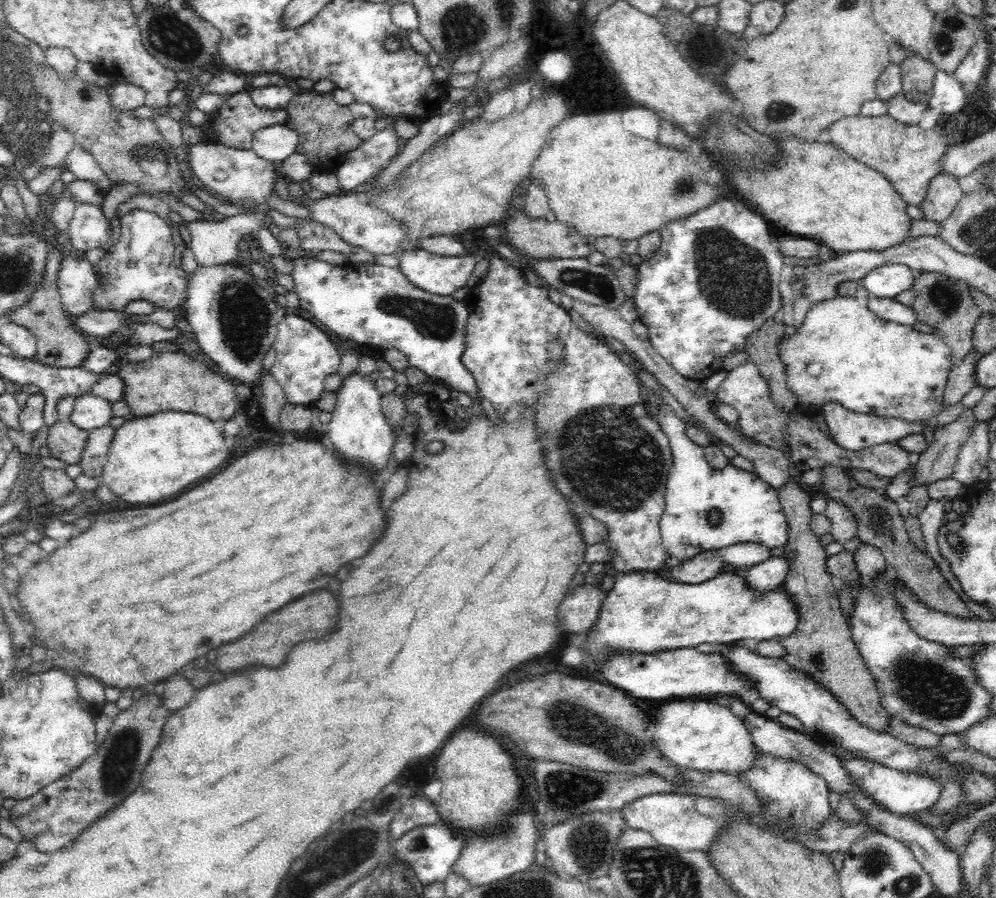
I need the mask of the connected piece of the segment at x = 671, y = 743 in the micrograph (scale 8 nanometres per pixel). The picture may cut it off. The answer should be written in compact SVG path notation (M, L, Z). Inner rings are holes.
M668 699L658 704L656 710L650 710L653 728L651 729L654 745L658 752L672 764L682 769L696 769L702 772L720 771L742 774L753 765L757 748L743 720L736 717L729 708L720 706L713 699Z

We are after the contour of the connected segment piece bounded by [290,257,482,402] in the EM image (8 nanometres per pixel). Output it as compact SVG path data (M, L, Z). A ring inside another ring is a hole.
M300 257L295 259L292 278L296 284L295 292L299 296L300 308L310 312L315 319L320 320L330 332L338 337L346 337L355 341L359 346L379 347L384 350L394 348L402 351L410 366L422 370L428 380L444 384L456 392L465 392L472 402L479 401L477 383L472 373L464 367L462 354L465 350L465 328L470 314L465 301L455 300L451 295L442 296L426 292L412 285L399 268L387 268L376 263L347 266L334 266L331 263L316 258Z

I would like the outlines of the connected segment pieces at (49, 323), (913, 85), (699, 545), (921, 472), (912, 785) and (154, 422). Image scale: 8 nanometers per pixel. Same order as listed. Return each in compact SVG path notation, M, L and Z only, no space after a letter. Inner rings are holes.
M57 246L49 251L47 268L42 285L24 302L24 306L16 306L10 314L4 316L3 322L18 323L26 327L37 339L36 361L42 365L56 368L78 367L91 352L91 339L77 331L69 319L66 319L61 305L60 289L58 289L58 272L60 272L63 256Z
M912 53L902 62L901 92L912 102L926 103L933 95L933 82L937 73L936 65L930 59Z
M662 402L658 410L655 410L654 417L664 434L667 434L673 460L665 487L665 509L659 522L662 544L667 550L668 557L677 558L678 563L681 563L695 554L700 554L701 551L718 550L746 542L760 543L769 549L784 546L788 540L788 521L782 510L778 491L774 487L761 480L753 471L742 470L730 463L726 463L721 469L714 469L706 460L703 446L694 443L686 435L685 423L676 416L668 404ZM710 510L717 510L720 513L719 525L710 525L708 521Z
M964 408L953 422L934 431L933 441L915 457L913 486L925 486L952 477L959 448L978 424L973 409Z
M856 756L842 761L842 765L852 775L856 787L860 787L868 797L872 797L872 801L880 803L882 807L886 807L894 814L912 815L926 808L931 808L933 804L936 804L936 800L940 798L942 788L945 785L940 779L922 775L920 771L917 773L916 771L904 772Z
M174 410L137 417L136 420L124 422L115 429L114 438L110 445L107 461L104 463L100 476L102 484L108 486L114 495L122 501L132 504L160 504L178 496L184 488L192 488L198 482L218 474L224 462L230 456L229 442L223 435L223 429L218 422L212 422L202 414L185 413Z

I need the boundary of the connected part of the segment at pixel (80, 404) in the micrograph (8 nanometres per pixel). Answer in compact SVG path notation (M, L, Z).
M92 394L81 396L68 412L69 420L82 430L94 430L112 420L112 401Z

